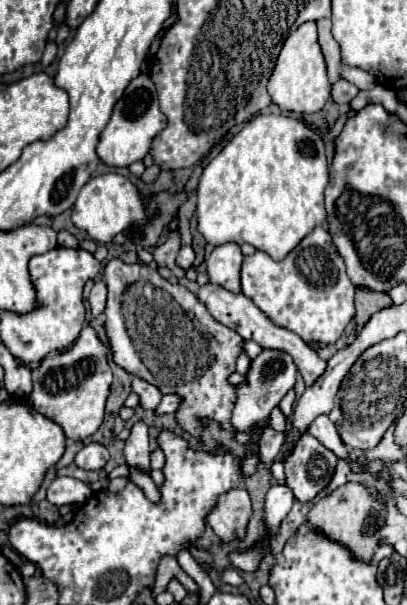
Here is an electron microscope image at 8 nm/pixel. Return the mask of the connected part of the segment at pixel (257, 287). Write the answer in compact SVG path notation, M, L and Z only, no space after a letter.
M324 226L314 228L282 262L272 260L266 252L256 252L246 256L242 264L242 292L276 326L298 334L304 342L334 344L342 336L346 324L356 314L354 290L346 276L344 260Z

